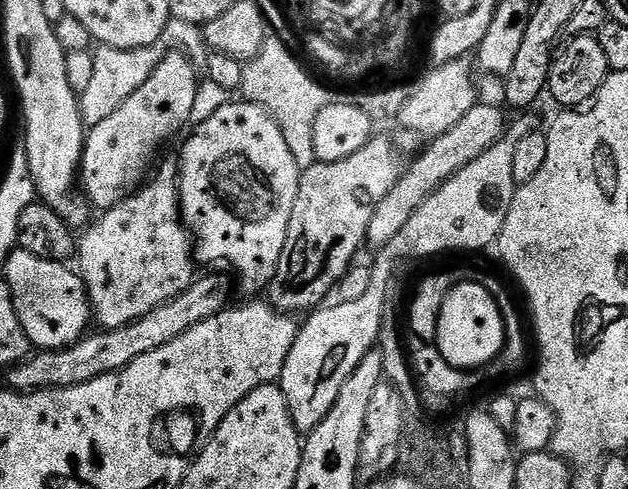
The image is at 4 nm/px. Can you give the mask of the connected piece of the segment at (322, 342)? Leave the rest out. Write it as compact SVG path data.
M533 113L522 114L521 117L506 128L502 140L494 143L490 149L483 151L479 159L471 159L467 167L463 167L447 179L431 196L407 219L407 223L382 249L376 250L377 262L372 262L371 287L367 287L362 297L354 301L341 301L330 309L318 307L304 318L297 332L295 343L291 347L291 355L287 355L287 363L281 372L279 382L283 395L287 399L287 407L291 411L291 419L298 433L307 435L335 407L335 399L339 399L339 391L343 391L343 383L363 363L363 355L367 355L378 344L377 336L381 333L381 324L385 321L385 304L389 301L389 284L393 281L393 272L397 269L397 261L417 261L420 257L437 257L440 253L453 253L456 249L485 249L496 242L503 231L503 223L507 223L507 211L511 211L511 203L515 199L519 186L515 183L515 171L511 166L515 160L515 143L524 136L536 132L539 128L538 119Z

